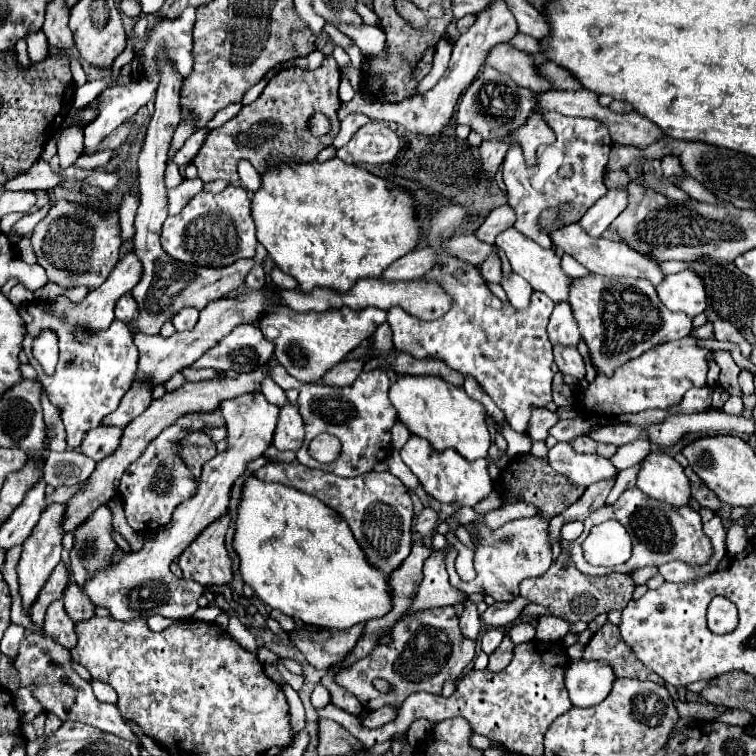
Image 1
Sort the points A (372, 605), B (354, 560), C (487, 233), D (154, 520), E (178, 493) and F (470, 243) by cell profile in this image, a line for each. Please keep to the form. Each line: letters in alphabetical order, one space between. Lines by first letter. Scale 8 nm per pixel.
A B
C
D E
F

